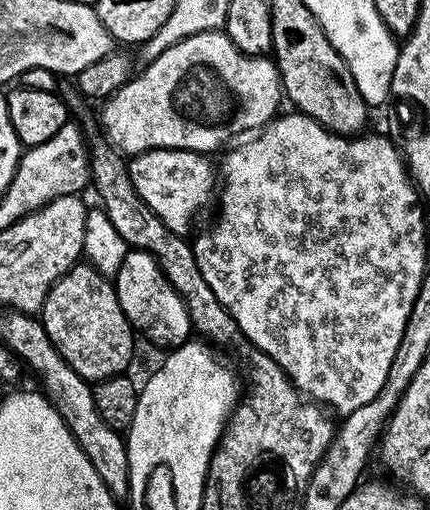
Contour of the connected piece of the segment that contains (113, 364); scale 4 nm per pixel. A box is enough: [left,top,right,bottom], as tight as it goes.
[39,263,135,383]

